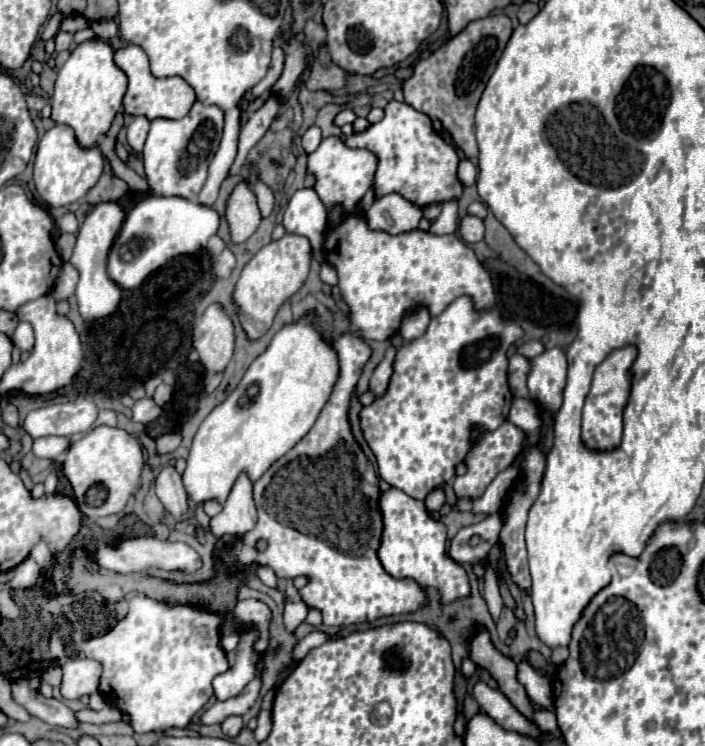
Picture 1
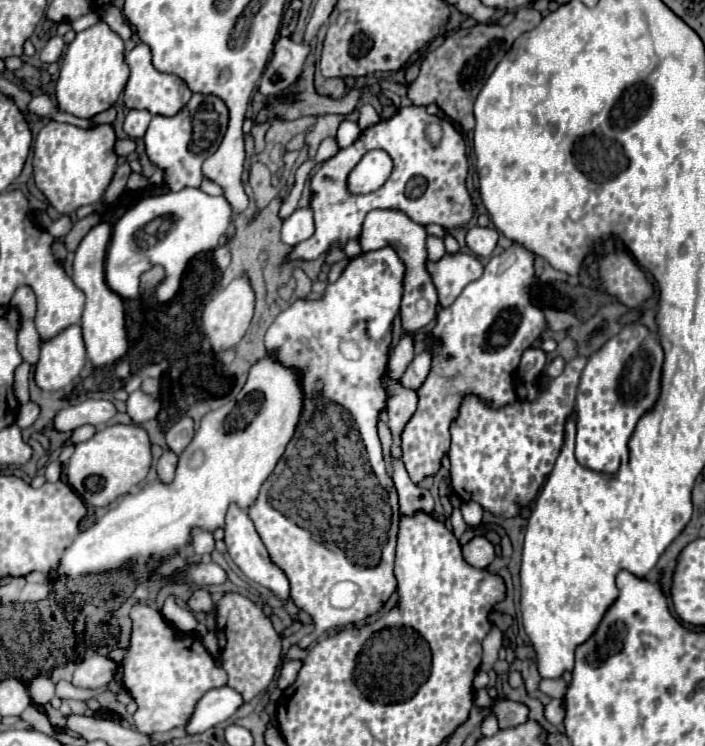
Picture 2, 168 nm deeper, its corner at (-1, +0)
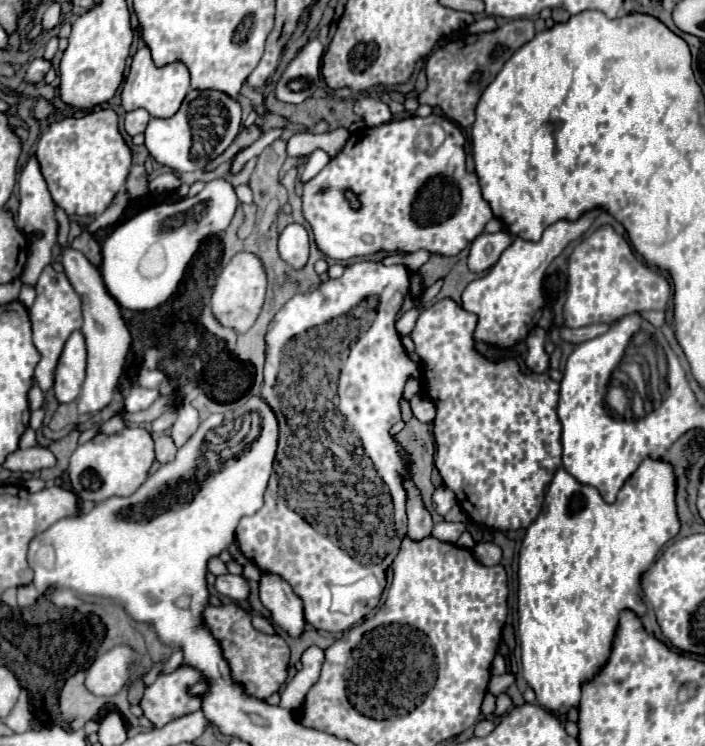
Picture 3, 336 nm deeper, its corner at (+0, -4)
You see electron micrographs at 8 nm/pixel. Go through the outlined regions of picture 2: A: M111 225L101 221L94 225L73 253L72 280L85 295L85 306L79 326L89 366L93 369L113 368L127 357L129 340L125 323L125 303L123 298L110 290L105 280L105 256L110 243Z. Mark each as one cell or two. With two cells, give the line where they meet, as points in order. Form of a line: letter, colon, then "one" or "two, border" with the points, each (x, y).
A: one

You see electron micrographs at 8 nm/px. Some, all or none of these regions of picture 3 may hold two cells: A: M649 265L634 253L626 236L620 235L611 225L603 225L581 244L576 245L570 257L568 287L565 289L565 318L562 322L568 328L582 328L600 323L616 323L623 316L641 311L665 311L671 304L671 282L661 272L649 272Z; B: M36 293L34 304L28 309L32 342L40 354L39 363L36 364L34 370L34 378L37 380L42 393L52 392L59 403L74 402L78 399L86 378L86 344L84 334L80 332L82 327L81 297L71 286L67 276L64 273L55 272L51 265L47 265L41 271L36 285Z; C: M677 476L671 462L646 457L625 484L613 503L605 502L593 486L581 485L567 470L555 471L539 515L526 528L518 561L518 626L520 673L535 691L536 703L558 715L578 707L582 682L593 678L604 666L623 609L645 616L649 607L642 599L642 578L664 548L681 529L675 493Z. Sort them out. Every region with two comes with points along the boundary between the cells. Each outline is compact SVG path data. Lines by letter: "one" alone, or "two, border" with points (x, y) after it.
A: one
B: two, border (79, 330), (73, 331), (63, 344), (54, 367), (51, 391)
C: one

